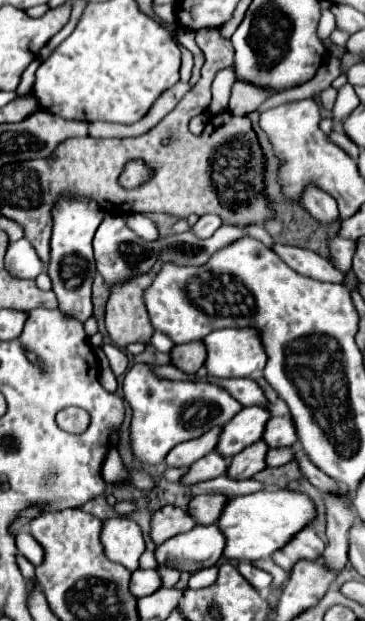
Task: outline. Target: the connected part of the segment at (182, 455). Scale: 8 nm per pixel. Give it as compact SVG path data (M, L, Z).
M213 428L213 430L209 430L209 434L203 434L201 438L177 444L167 454L165 462L169 466L191 466L193 462L197 462L199 458L203 458L205 454L209 454L209 452L215 450L219 434L221 434L221 428Z

